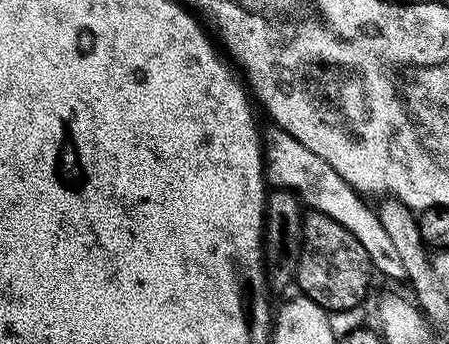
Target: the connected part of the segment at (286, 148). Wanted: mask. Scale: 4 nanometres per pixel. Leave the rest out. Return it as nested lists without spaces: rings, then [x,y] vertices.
[[[274,129],[271,135],[268,135],[268,158],[264,163],[264,174],[275,188],[283,191],[293,191],[303,204],[310,211],[319,211],[332,221],[344,225],[348,233],[352,233],[364,245],[364,253],[368,253],[370,266],[375,272],[387,275],[390,279],[406,279],[406,273],[402,259],[399,258],[398,250],[395,250],[395,243],[391,242],[387,230],[378,220],[377,210],[369,207],[367,200],[324,161],[317,153],[312,153],[296,137],[292,137],[288,132],[281,129]]]

